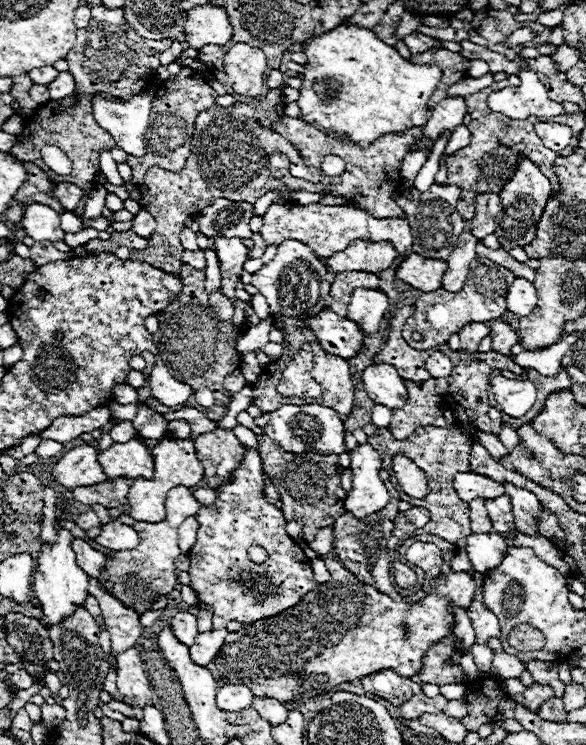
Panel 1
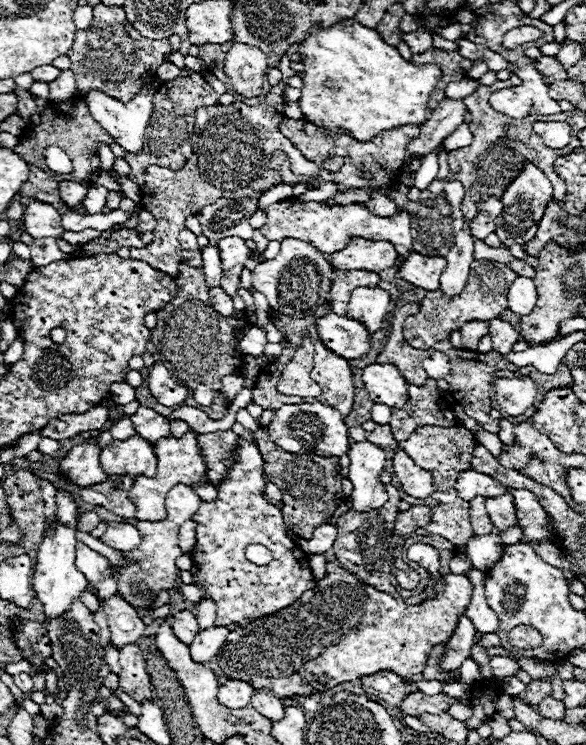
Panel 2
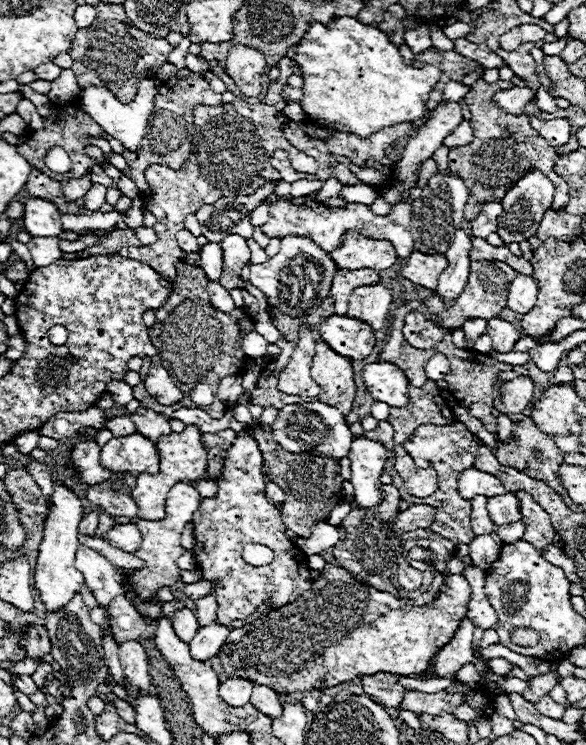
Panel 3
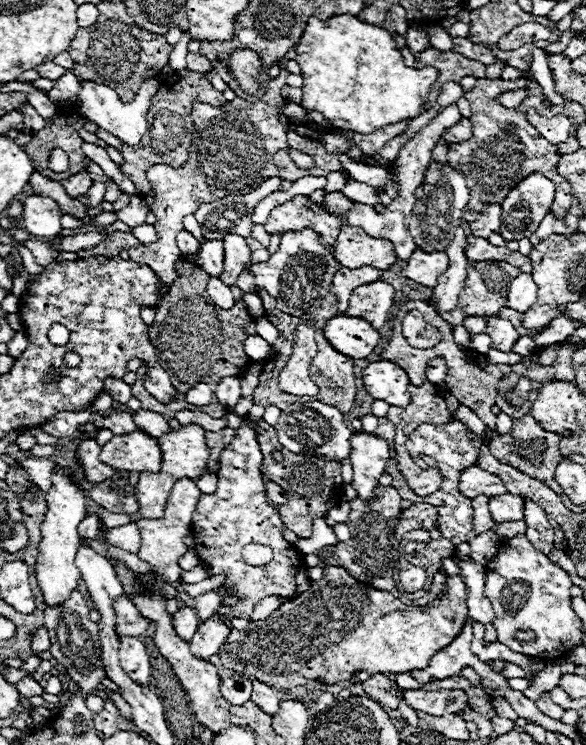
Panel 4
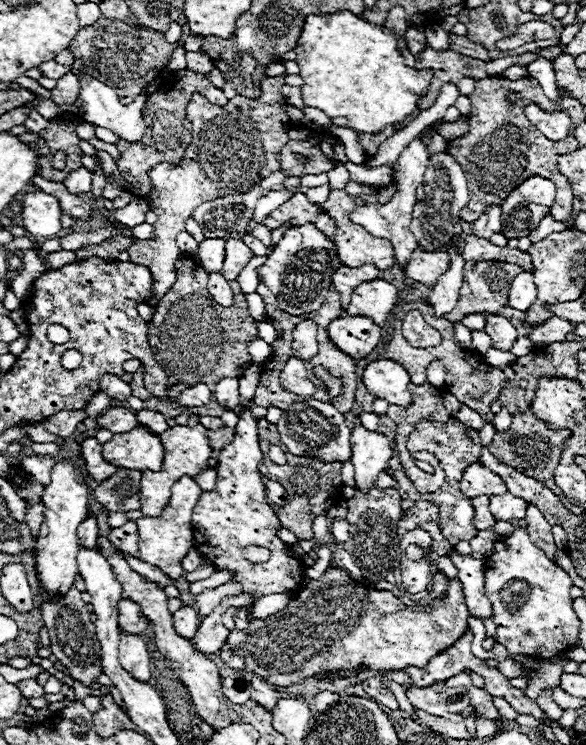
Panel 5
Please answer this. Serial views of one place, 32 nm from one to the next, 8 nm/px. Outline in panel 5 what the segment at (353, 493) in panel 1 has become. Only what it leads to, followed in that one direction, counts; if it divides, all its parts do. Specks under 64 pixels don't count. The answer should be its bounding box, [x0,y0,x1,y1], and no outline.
[352,426,394,492]

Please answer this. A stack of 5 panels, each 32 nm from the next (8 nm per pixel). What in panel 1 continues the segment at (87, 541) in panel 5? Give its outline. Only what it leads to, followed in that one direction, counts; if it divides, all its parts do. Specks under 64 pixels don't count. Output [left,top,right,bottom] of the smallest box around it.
[74,510,102,530]

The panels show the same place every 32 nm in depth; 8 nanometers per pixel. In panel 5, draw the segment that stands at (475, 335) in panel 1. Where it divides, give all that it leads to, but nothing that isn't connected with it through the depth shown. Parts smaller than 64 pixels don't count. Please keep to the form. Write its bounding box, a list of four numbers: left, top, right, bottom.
[462,314,484,332]

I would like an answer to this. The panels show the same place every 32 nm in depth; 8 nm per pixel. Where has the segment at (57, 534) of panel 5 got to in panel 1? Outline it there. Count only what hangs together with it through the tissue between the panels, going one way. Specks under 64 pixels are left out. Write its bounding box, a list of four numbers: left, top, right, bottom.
[34,530,88,628]

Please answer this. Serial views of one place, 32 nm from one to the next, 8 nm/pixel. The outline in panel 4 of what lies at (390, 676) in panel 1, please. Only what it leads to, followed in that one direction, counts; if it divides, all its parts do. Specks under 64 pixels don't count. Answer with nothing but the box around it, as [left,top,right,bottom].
[362,674,400,708]

